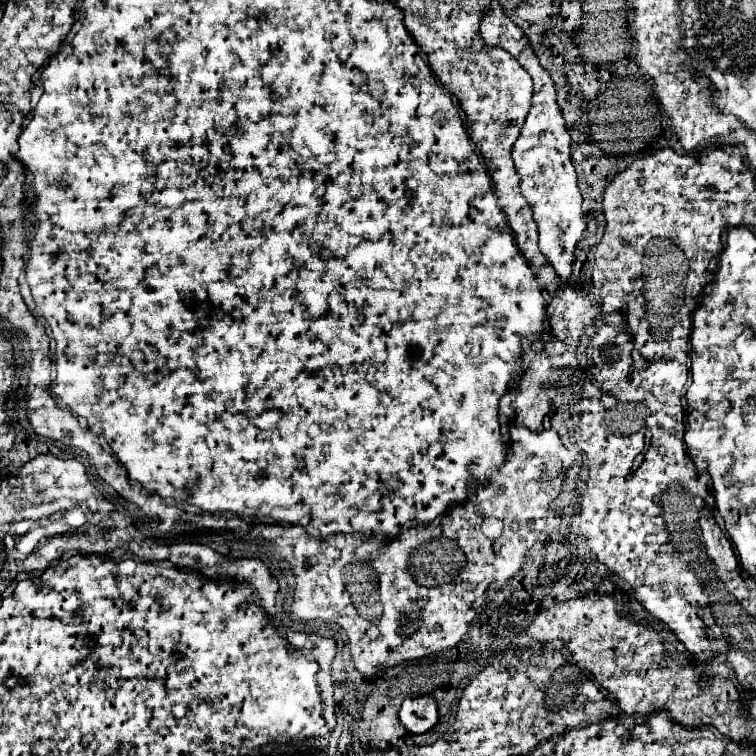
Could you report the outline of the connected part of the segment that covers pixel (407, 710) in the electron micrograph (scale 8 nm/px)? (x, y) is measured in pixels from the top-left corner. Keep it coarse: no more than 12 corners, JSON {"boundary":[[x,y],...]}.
{"boundary":[[430,695],[406,699],[398,717],[408,732],[422,734],[438,721]]}

